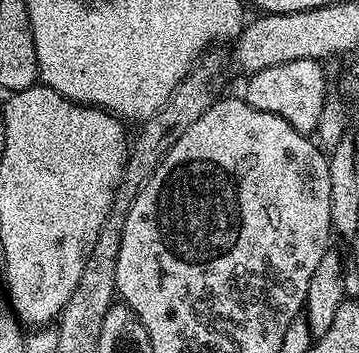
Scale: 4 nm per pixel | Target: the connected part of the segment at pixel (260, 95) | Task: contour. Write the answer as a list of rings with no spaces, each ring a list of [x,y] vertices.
[[[292,59],[292,63],[276,63],[276,67],[264,67],[259,73],[249,74],[244,92],[244,100],[260,111],[280,115],[296,131],[307,135],[313,134],[328,100],[326,94],[326,75],[322,71],[322,61],[312,59]]]

